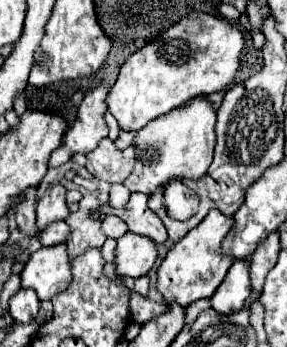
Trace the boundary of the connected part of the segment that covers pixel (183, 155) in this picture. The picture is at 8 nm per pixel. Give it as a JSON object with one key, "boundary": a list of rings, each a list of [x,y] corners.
{"boundary":[[[196,97],[186,107],[174,109],[148,123],[136,133],[134,143],[138,145],[138,159],[134,171],[122,185],[128,187],[130,193],[146,193],[150,197],[158,187],[166,187],[170,181],[202,179],[212,163],[216,143],[214,123],[216,113],[212,109],[212,103],[208,103],[204,97]]]}

